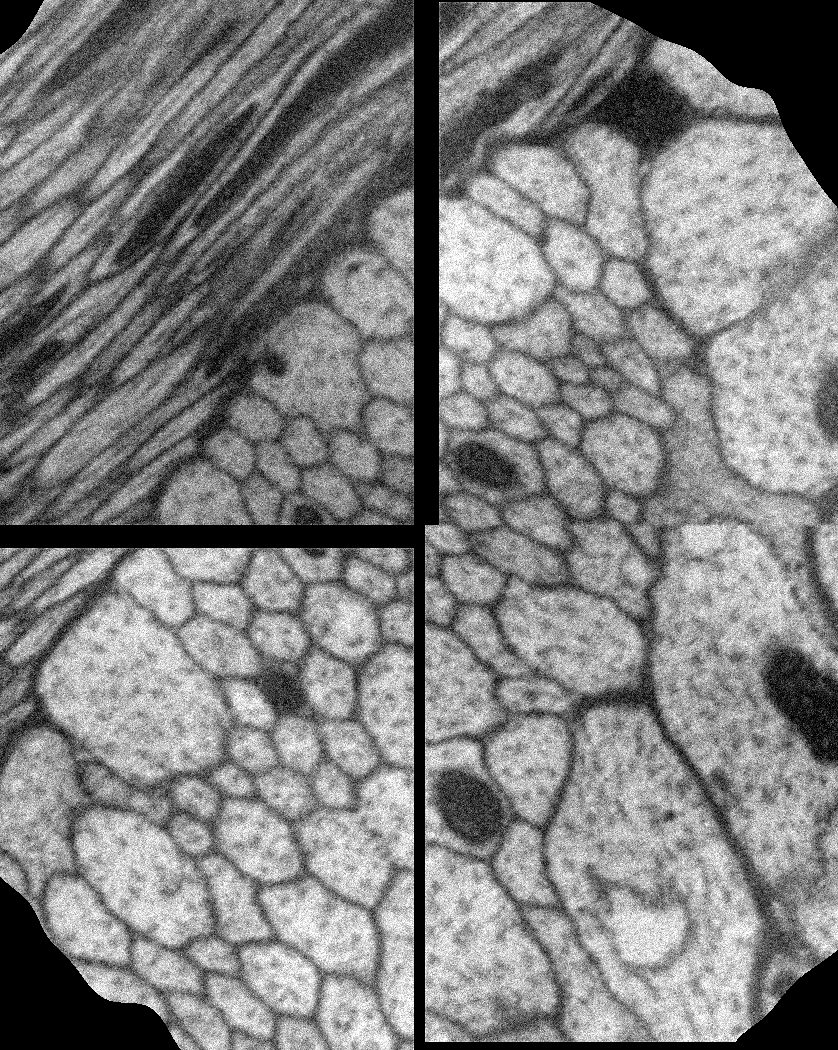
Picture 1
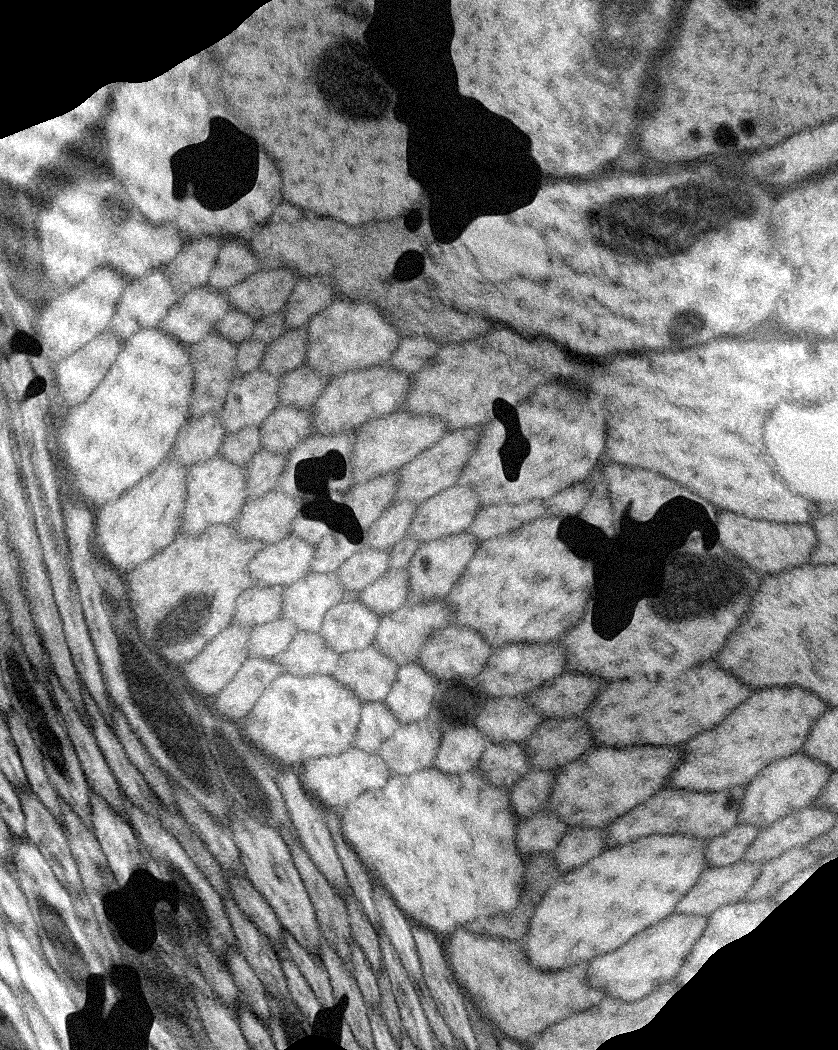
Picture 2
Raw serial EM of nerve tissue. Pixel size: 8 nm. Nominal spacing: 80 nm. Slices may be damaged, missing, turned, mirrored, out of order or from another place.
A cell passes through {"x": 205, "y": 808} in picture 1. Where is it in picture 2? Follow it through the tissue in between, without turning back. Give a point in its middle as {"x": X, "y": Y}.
{"x": 543, "y": 832}

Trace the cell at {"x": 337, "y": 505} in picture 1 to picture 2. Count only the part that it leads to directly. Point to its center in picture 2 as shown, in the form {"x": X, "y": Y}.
{"x": 306, "y": 600}

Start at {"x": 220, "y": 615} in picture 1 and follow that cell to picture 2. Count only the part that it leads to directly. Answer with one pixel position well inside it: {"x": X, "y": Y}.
{"x": 377, "y": 719}

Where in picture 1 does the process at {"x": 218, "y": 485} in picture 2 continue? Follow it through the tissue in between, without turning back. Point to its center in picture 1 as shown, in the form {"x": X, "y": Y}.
{"x": 404, "y": 370}

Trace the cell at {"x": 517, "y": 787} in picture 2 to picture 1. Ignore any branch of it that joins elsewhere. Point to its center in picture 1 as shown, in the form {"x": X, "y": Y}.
{"x": 230, "y": 777}

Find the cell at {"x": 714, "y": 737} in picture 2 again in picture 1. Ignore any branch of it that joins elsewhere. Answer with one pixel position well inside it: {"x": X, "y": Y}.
{"x": 337, "y": 935}

